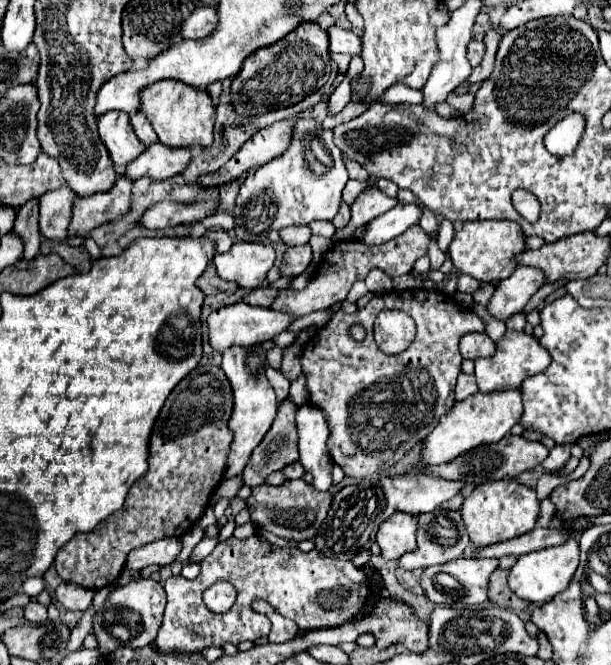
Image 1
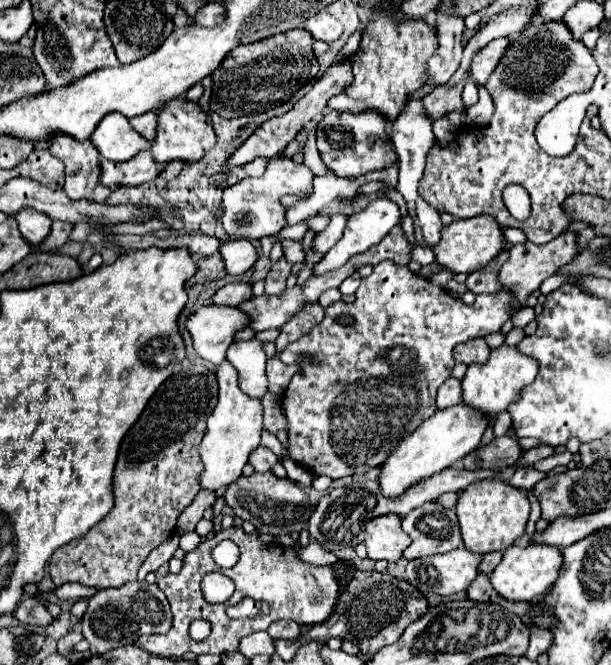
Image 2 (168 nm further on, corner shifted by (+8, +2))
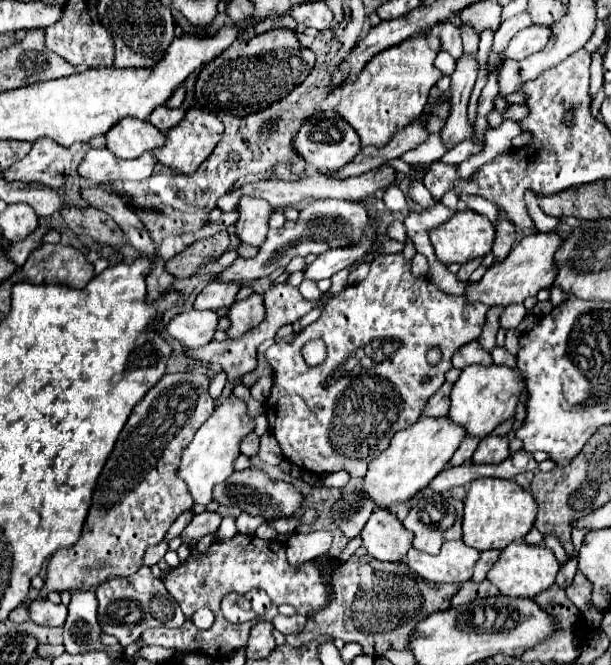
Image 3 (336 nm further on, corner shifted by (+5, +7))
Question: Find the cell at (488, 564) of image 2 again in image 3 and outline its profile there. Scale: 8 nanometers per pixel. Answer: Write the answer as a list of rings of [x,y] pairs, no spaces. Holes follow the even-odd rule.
[[[485,550],[485,552],[481,552],[481,558],[479,558],[479,562],[475,564],[475,574],[473,574],[473,580],[475,580],[475,582],[481,582],[481,580],[487,578],[487,572],[489,572],[491,566],[497,562],[499,554],[501,554],[499,550]]]

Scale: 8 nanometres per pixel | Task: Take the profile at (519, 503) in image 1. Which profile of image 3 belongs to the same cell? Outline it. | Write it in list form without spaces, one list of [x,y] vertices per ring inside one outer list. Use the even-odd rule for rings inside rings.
[[[479,478],[473,480],[465,496],[463,514],[463,542],[479,552],[483,550],[503,550],[513,540],[523,540],[533,528],[537,516],[537,504],[531,492],[519,488],[513,480],[503,478]]]

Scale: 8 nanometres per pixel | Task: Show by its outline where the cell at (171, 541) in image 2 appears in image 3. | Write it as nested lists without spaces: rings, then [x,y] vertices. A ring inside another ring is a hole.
[[[163,540],[161,544],[157,544],[157,546],[151,546],[147,552],[145,552],[145,566],[153,566],[153,564],[157,564],[163,556],[165,556],[165,552],[169,550],[169,544]]]

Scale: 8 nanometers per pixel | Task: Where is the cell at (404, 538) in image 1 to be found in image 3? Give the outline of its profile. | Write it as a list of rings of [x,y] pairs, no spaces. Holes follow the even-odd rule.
[[[383,508],[371,514],[365,528],[361,530],[361,538],[363,546],[373,558],[387,562],[405,558],[413,542],[413,534],[399,522],[399,518]]]

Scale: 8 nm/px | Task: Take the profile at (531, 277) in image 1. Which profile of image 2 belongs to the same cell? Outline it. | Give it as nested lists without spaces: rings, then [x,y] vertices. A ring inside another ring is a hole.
[[[382,261],[380,265],[376,265],[374,271],[372,271],[372,275],[362,279],[362,283],[360,283],[360,287],[358,287],[358,291],[356,291],[356,301],[354,301],[354,303],[338,301],[338,303],[330,305],[330,307],[326,309],[326,315],[324,315],[324,319],[322,319],[320,325],[316,325],[310,333],[306,333],[304,337],[300,337],[298,341],[290,343],[284,351],[278,353],[278,359],[280,359],[282,363],[294,363],[294,359],[296,359],[298,353],[310,353],[310,355],[316,357],[316,363],[314,363],[314,365],[304,365],[302,371],[296,373],[296,375],[290,379],[288,387],[286,387],[284,395],[282,395],[282,405],[280,405],[280,409],[282,409],[282,413],[284,413],[286,419],[288,419],[288,425],[286,425],[286,429],[288,429],[288,457],[290,457],[292,461],[296,461],[298,465],[310,469],[314,475],[328,475],[328,477],[332,477],[332,479],[340,479],[340,477],[346,477],[346,475],[358,475],[358,473],[366,473],[366,471],[370,471],[370,469],[374,469],[374,467],[380,467],[380,465],[388,459],[388,453],[392,453],[392,449],[396,449],[396,445],[398,445],[408,433],[412,433],[422,421],[426,421],[428,417],[432,417],[432,415],[436,413],[436,403],[434,403],[436,391],[438,391],[438,387],[440,387],[440,385],[450,377],[450,373],[452,373],[452,369],[450,369],[450,357],[452,357],[454,345],[464,343],[464,341],[470,341],[470,339],[476,339],[476,337],[486,337],[488,333],[500,331],[502,323],[506,323],[506,321],[510,319],[510,317],[508,317],[508,305],[510,305],[510,303],[512,303],[512,297],[508,297],[508,291],[502,289],[500,297],[484,297],[484,295],[478,295],[476,301],[474,301],[472,307],[470,307],[470,305],[466,305],[462,299],[454,299],[444,287],[438,287],[438,285],[434,285],[430,279],[424,279],[424,277],[412,273],[412,271],[408,269],[408,265],[396,265],[394,261]],[[342,313],[352,315],[354,321],[352,321],[350,325],[342,325],[342,323],[338,321]]]

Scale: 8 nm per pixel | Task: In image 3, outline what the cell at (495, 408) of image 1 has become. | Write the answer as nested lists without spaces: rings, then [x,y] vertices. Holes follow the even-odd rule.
[[[419,418],[411,428],[397,432],[387,450],[383,450],[365,476],[363,490],[379,508],[389,508],[395,502],[405,502],[423,490],[441,470],[447,468],[453,452],[461,446],[467,432],[459,424],[451,424],[451,418]]]

